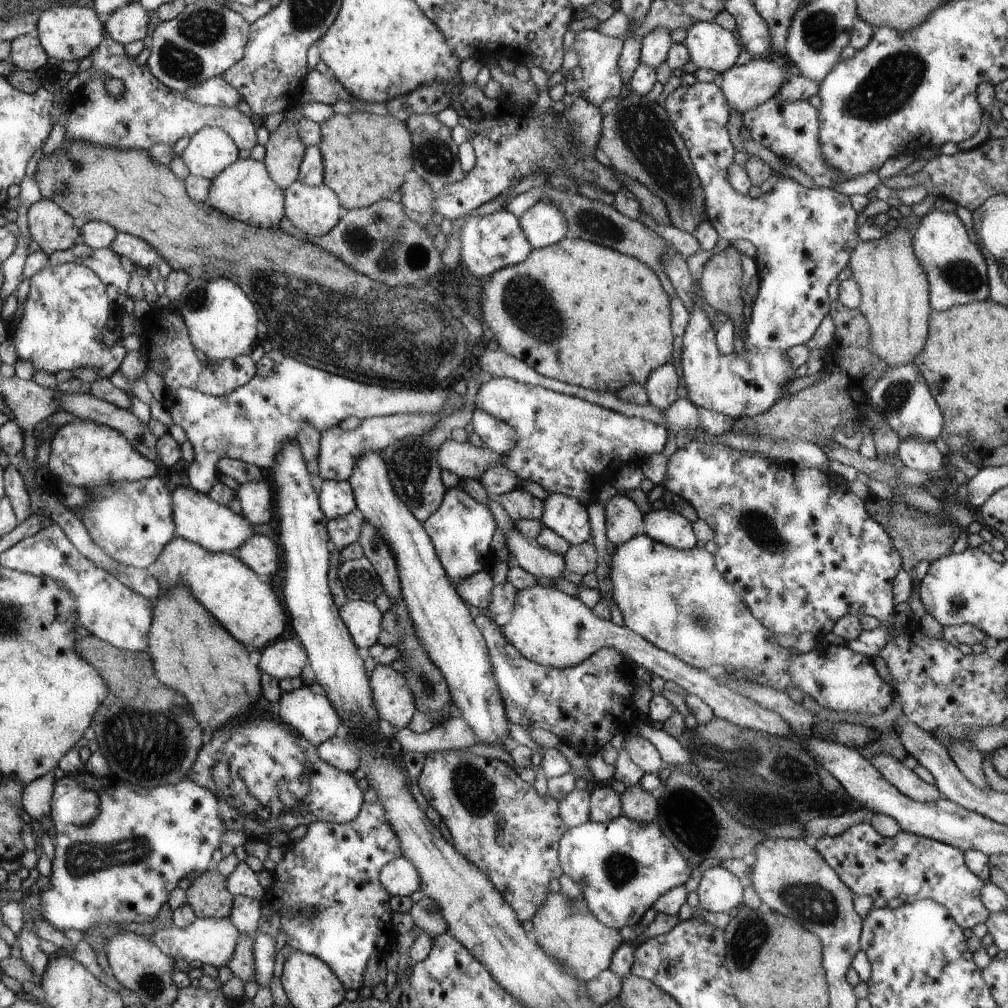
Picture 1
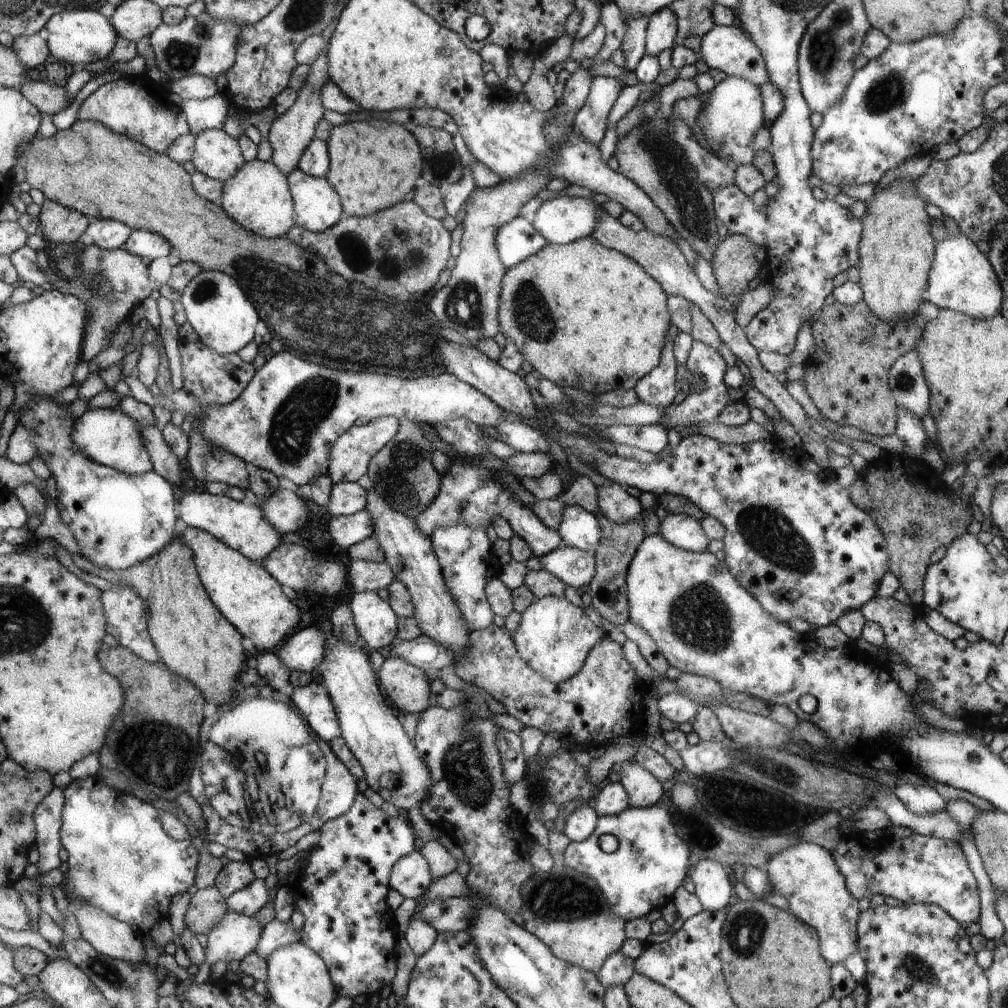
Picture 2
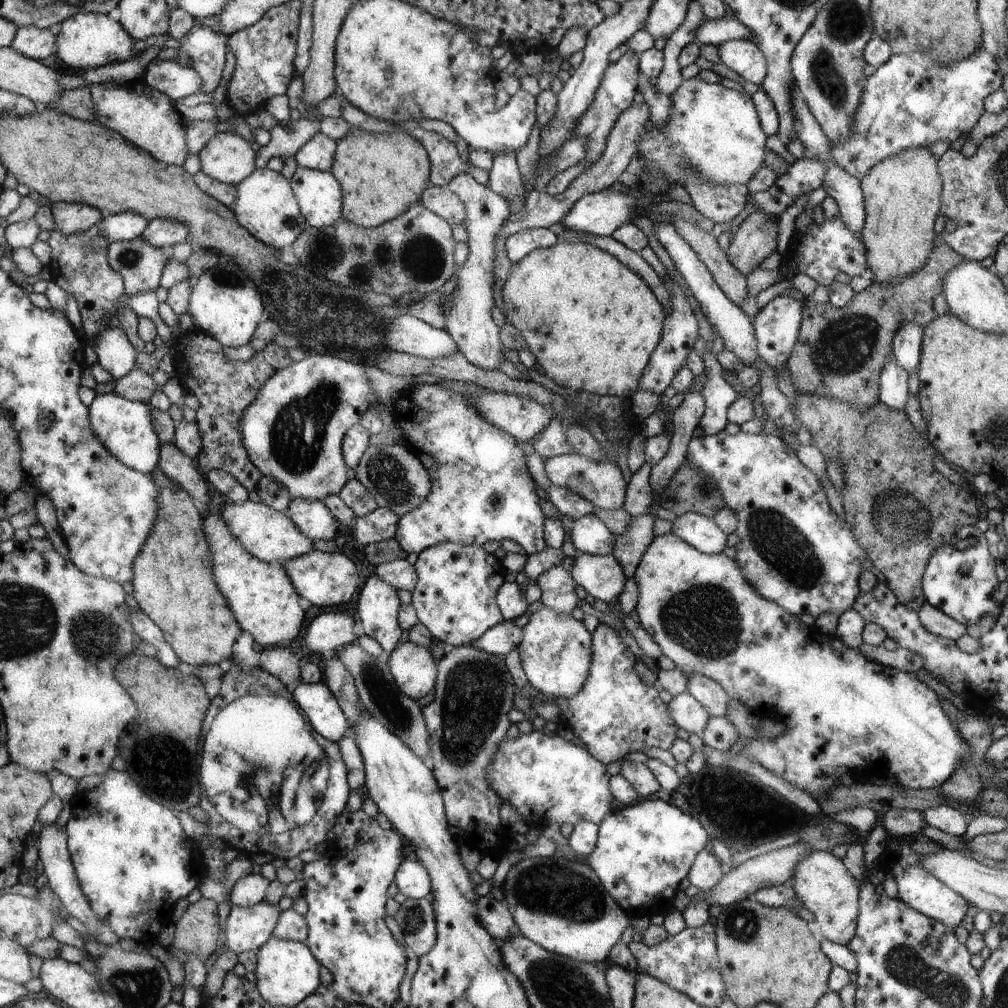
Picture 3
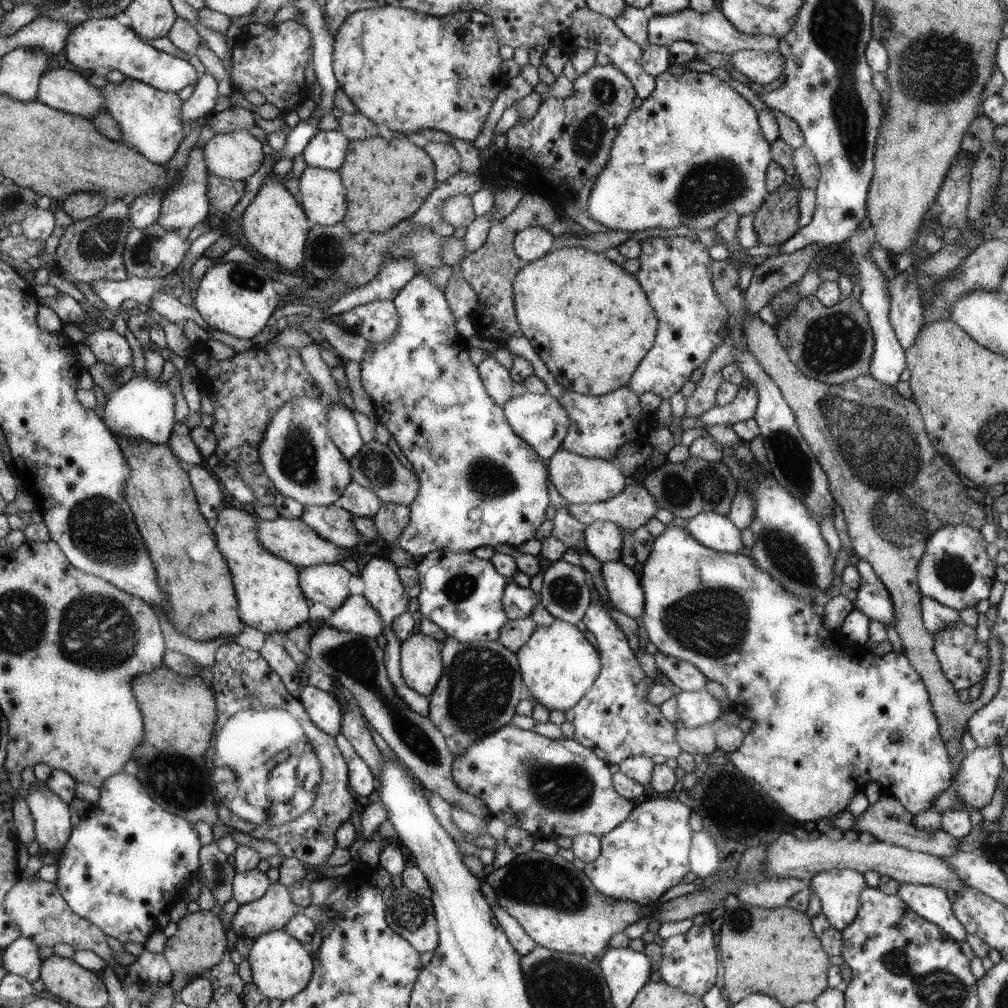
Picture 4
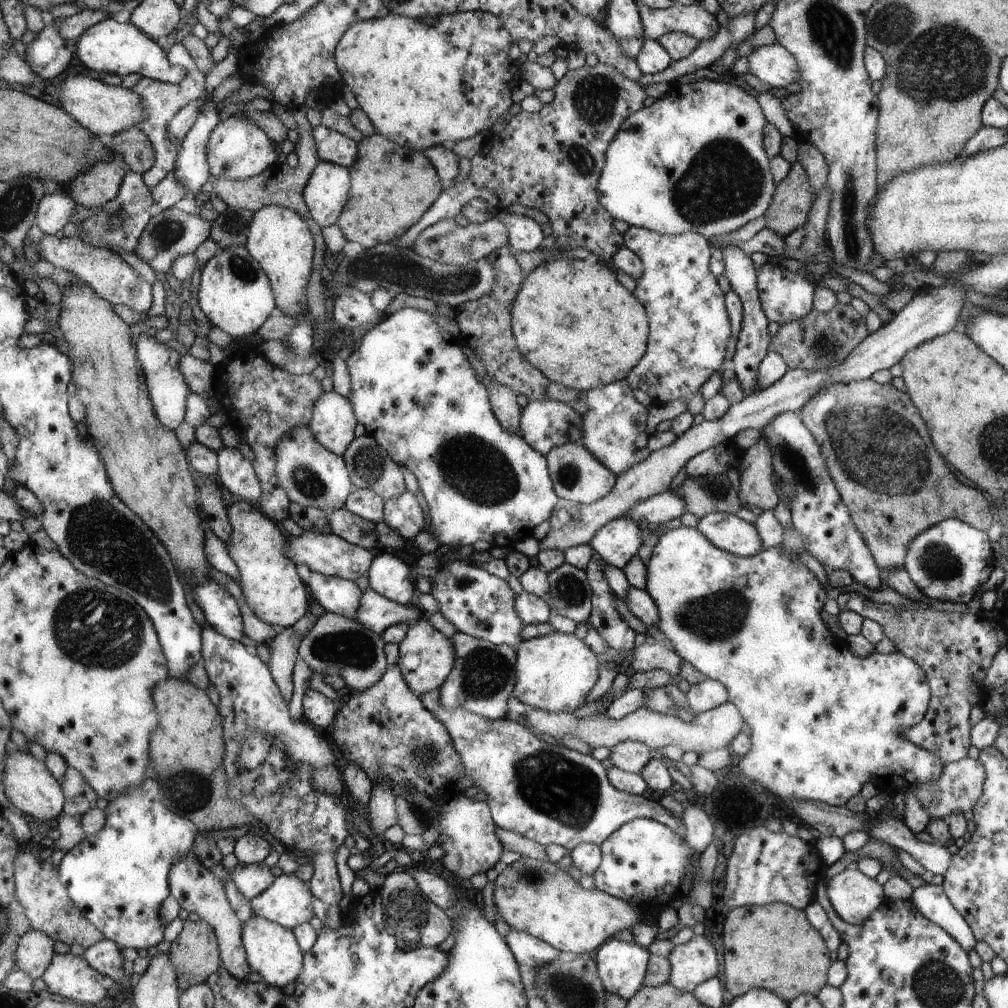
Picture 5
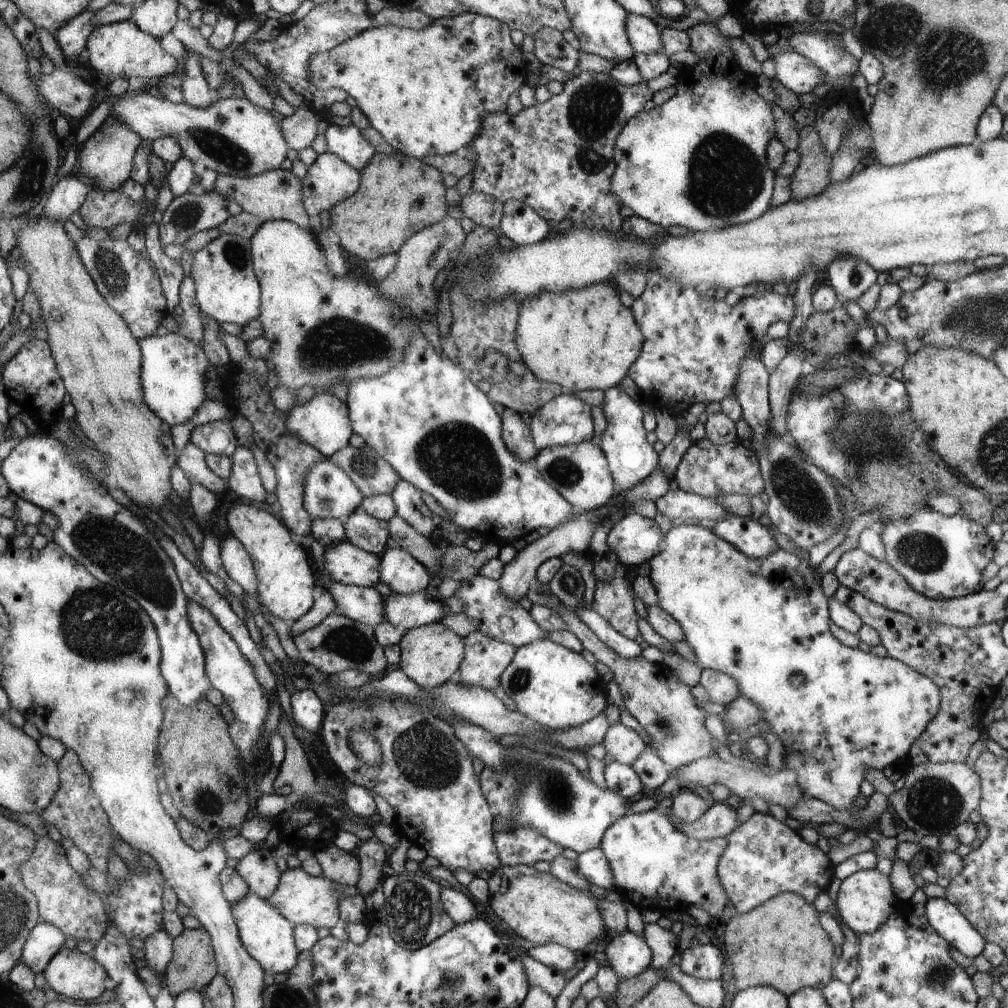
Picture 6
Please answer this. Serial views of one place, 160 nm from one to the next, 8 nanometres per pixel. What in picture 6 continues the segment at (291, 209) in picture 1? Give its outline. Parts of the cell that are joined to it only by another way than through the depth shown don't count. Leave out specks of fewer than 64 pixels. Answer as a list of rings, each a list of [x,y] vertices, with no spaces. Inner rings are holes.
[[[326,151],[319,154],[314,163],[308,167],[306,176],[301,180],[303,205],[311,218],[311,224],[319,224],[322,210],[330,210],[335,204],[350,199],[359,190],[361,184],[360,171],[336,156],[336,153]]]

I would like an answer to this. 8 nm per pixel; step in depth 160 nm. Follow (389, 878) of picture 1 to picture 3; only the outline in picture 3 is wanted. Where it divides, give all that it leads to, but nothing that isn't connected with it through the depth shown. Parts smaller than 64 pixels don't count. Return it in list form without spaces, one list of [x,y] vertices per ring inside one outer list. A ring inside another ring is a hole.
[[[404,858],[395,874],[396,886],[407,898],[421,899],[431,893],[429,872],[416,860]]]

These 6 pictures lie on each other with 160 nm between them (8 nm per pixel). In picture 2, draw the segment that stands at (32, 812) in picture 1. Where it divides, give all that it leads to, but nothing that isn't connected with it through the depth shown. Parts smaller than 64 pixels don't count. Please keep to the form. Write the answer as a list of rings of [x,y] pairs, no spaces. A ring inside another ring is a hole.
[[[54,788],[34,812],[37,828],[36,846],[40,854],[40,859],[36,864],[39,868],[36,879],[53,868],[59,868],[62,864],[58,852],[62,848],[61,828],[64,805],[63,792],[59,788]]]

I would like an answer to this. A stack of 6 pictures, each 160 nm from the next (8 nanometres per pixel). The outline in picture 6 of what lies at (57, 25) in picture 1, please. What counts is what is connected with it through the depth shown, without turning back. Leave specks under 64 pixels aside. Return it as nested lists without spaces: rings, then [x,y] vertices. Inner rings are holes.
[[[120,21],[109,25],[100,25],[89,36],[87,48],[90,52],[89,61],[94,70],[102,74],[114,74],[119,78],[146,78],[146,80],[160,81],[176,73],[178,62],[172,54],[168,54],[158,37],[144,32],[135,21]]]

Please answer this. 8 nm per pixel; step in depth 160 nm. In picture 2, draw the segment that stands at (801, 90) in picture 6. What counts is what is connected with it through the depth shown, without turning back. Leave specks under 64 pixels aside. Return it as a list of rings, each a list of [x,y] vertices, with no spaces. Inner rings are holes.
[[[715,25],[701,39],[700,56],[709,68],[718,68],[718,70],[725,72],[728,77],[733,76],[749,80],[752,81],[752,84],[759,86],[770,80],[766,61],[763,59],[759,47],[740,28]]]

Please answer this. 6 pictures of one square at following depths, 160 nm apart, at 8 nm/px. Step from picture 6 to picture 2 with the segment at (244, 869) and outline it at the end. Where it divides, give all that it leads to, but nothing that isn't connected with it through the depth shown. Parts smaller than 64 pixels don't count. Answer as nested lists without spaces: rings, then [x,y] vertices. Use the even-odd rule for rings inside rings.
[[[257,878],[226,899],[230,911],[256,916],[257,912],[262,910],[264,904],[270,900],[270,893],[264,880]]]

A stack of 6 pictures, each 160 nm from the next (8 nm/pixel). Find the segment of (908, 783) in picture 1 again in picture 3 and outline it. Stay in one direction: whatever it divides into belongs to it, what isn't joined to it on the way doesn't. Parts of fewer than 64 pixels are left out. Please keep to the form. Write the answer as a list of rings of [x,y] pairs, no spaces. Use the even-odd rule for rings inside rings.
[[[939,803],[922,812],[927,824],[948,832],[952,836],[962,837],[967,834],[971,819],[951,804]]]

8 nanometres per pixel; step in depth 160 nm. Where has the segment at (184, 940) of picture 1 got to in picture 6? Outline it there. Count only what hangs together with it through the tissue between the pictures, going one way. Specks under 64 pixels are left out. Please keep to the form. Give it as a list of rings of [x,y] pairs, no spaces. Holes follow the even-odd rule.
[[[302,867],[287,869],[284,871],[283,880],[280,886],[275,890],[274,895],[270,895],[268,900],[280,911],[284,917],[287,917],[295,925],[312,925],[314,928],[322,926],[332,928],[339,924],[340,900],[341,897],[356,896],[359,889],[352,885],[343,885],[325,877],[312,876]]]

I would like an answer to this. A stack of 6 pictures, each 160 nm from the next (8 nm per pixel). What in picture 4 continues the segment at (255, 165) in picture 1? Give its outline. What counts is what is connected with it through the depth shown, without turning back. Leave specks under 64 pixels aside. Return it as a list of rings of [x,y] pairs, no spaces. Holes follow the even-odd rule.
[[[264,183],[243,213],[239,233],[263,258],[276,264],[277,269],[284,268],[294,275],[305,265],[307,240],[310,228],[314,226],[308,222],[304,211],[282,183]]]

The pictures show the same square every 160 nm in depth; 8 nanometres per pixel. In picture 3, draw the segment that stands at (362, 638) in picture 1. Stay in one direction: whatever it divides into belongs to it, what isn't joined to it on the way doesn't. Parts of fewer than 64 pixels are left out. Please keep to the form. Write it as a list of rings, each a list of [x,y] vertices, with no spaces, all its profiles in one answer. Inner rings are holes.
[[[372,573],[360,588],[359,599],[356,602],[359,632],[374,638],[382,647],[383,656],[386,658],[389,658],[389,654],[405,639],[405,632],[398,619],[401,605],[398,589],[376,573]]]

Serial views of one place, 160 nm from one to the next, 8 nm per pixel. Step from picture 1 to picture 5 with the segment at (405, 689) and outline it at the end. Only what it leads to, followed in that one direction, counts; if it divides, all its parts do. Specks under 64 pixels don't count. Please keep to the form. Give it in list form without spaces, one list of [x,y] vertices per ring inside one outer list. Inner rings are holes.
[[[426,617],[410,624],[402,642],[399,642],[399,669],[408,688],[420,696],[439,689],[455,668],[457,654],[455,644],[448,635],[440,632]]]

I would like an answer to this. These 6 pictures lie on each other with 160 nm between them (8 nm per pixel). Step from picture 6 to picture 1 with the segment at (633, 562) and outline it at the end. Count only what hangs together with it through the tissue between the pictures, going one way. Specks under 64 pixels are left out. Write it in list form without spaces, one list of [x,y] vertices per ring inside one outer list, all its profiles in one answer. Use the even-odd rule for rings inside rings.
[[[550,493],[544,503],[541,524],[557,532],[570,545],[584,544],[592,538],[584,503],[576,497]]]

